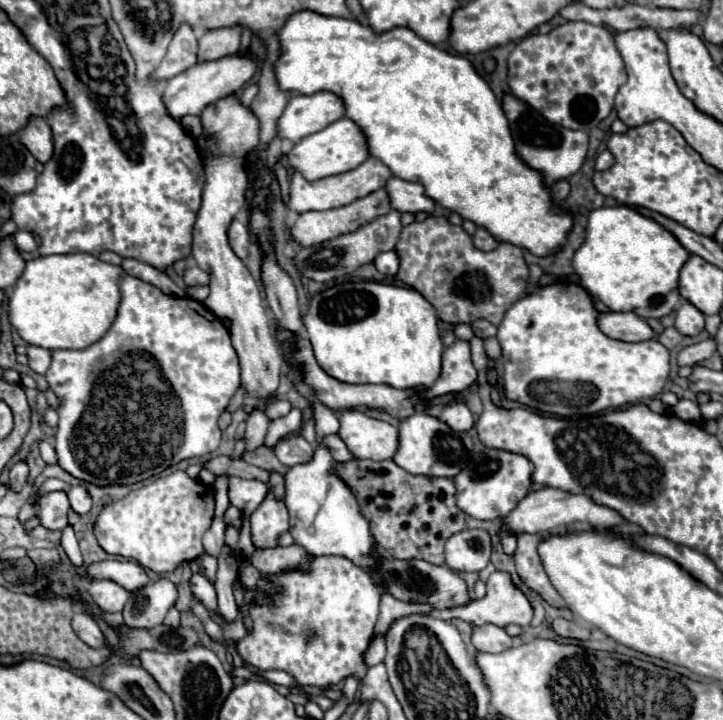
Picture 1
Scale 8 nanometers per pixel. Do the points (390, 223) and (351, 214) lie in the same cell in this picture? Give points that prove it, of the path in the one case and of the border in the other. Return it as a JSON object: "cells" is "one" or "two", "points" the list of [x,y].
{"cells":"two","points":[[323,242],[343,234],[348,234],[349,232],[354,232],[357,228],[371,222],[371,220],[376,220],[379,216],[388,214],[392,209]]}

